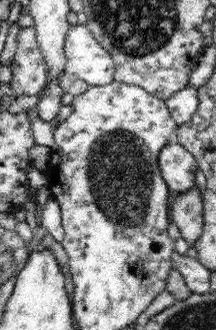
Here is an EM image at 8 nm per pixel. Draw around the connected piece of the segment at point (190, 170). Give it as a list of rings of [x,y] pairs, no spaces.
[[[174,140],[163,147],[159,164],[173,195],[187,194],[196,187],[198,164],[195,157]]]

